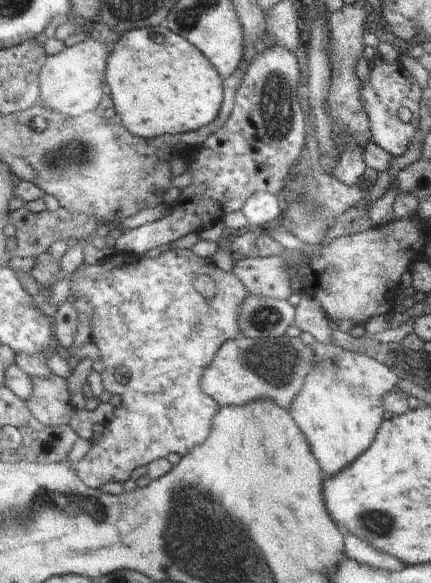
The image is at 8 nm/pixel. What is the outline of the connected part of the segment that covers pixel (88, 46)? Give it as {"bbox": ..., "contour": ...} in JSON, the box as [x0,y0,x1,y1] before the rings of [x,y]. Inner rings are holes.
{"bbox":[40,35,109,117],"contour":[[[92,35],[85,42],[75,44],[71,48],[65,48],[59,54],[47,57],[45,66],[40,72],[40,98],[41,106],[47,109],[55,110],[58,114],[63,114],[65,117],[81,117],[83,114],[96,111],[100,107],[99,100],[103,96],[103,76],[105,75],[105,62],[109,56],[105,56],[105,44],[103,44],[104,35]]]}

